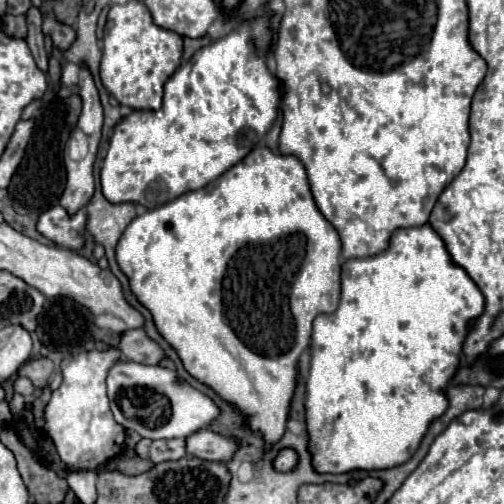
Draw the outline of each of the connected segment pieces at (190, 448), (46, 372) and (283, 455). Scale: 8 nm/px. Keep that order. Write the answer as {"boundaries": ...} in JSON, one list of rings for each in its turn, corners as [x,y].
{"boundaries":[[[[200,430],[186,438],[188,456],[196,456],[202,460],[230,460],[234,450],[234,438],[222,438],[210,430]]],[[[34,358],[34,360],[28,360],[18,370],[18,376],[28,376],[36,388],[44,388],[48,378],[50,378],[50,374],[52,374],[52,370],[54,370],[52,360],[48,360],[48,358]]],[[[282,450],[282,452],[276,456],[274,466],[276,466],[276,470],[286,472],[286,470],[292,470],[292,468],[296,466],[296,462],[298,462],[298,456],[296,456],[294,450]]]]}

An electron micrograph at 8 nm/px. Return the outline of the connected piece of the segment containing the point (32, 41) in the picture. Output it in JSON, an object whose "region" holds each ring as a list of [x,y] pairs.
{"region":[[[32,6],[26,16],[28,16],[28,38],[26,38],[28,48],[30,48],[30,52],[32,52],[38,68],[40,68],[42,72],[46,72],[46,68],[48,68],[48,54],[46,54],[46,50],[44,50],[42,14],[40,14],[38,8]]]}

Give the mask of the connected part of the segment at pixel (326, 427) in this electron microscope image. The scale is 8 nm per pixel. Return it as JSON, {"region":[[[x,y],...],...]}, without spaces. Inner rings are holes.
{"region":[[[430,224],[396,230],[382,254],[346,260],[340,306],[332,314],[316,316],[312,330],[306,424],[314,470],[320,474],[348,474],[360,468],[372,472],[408,462],[430,422],[446,412],[446,388],[462,366],[462,346],[474,320],[482,316],[484,302],[472,278],[450,262]]]}

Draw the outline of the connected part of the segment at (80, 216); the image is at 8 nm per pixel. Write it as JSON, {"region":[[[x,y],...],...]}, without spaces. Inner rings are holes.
{"region":[[[52,206],[44,214],[40,214],[36,222],[36,230],[52,240],[58,246],[64,248],[80,248],[84,244],[84,238],[80,236],[82,228],[86,224],[86,212],[80,210],[74,216],[68,216],[68,212],[62,206]]]}

